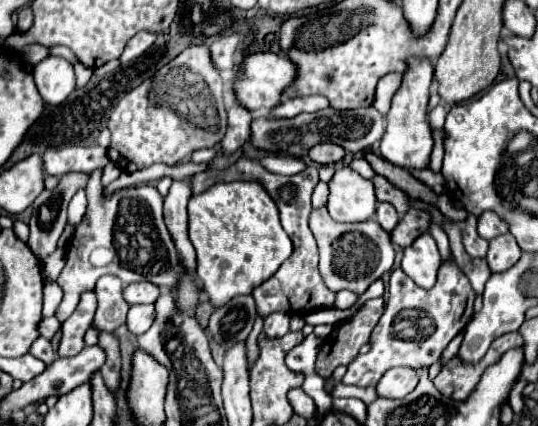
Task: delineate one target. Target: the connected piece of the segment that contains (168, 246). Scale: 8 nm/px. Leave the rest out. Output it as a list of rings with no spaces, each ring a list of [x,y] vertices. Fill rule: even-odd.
[[[100,170],[90,174],[86,186],[88,210],[84,220],[76,226],[72,242],[66,250],[66,266],[58,276],[58,284],[64,290],[64,298],[56,308],[56,318],[64,322],[74,308],[82,292],[94,290],[94,284],[104,274],[118,276],[126,286],[132,282],[152,282],[158,288],[176,290],[184,266],[180,264],[174,240],[164,224],[162,204],[164,198],[152,184],[142,184],[136,188],[116,190],[108,198],[100,196]],[[94,254],[106,254],[106,264],[98,264]]]

